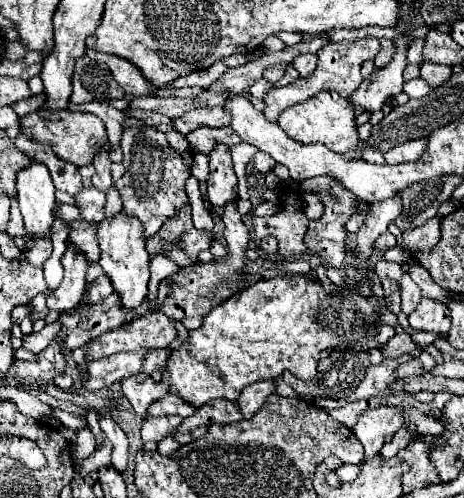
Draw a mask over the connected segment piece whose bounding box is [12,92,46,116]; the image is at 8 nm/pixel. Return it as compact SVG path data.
M44 92L38 94L38 96L30 96L30 98L26 98L26 100L20 100L20 102L16 102L12 108L16 110L18 116L26 116L26 114L32 114L32 112L36 112L38 108L42 108L42 102L46 102L46 94L44 94Z

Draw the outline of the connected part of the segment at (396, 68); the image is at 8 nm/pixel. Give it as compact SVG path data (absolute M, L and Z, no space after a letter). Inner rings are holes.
M402 34L394 42L398 52L394 54L392 62L384 70L374 72L374 76L378 78L374 78L372 82L362 82L360 88L348 98L354 108L372 114L382 110L382 104L388 96L396 96L402 92L402 86L404 86L402 70L406 68L406 50L408 50L410 38Z

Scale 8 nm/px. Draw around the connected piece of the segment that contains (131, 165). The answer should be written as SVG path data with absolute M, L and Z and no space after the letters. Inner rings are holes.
M154 126L126 128L122 134L122 152L126 174L114 184L122 196L124 210L140 218L146 228L146 236L152 236L160 230L166 218L174 216L176 208L188 202L184 186L190 178L190 168L182 162L182 156L168 144L166 134L162 134Z

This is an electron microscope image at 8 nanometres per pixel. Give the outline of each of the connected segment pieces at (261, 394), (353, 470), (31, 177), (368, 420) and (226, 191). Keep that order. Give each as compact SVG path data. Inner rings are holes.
M274 380L256 382L256 384L248 386L246 390L242 390L242 396L238 398L238 406L240 406L244 418L250 418L256 410L260 410L266 404L266 398L270 394L274 394Z
M342 464L340 468L336 468L336 476L342 480L342 482L352 482L356 476L358 476L358 468L360 466L354 466L354 464Z
M32 162L16 176L18 204L24 216L24 226L30 238L46 238L54 220L56 188L48 174L48 168L40 162Z
M386 406L362 412L354 426L354 434L364 446L364 460L372 458L384 446L384 438L396 434L396 430L400 430L402 426L404 426L402 408Z
M216 144L216 148L208 154L208 158L210 158L210 176L206 182L208 200L214 206L224 206L226 202L238 196L230 148L226 144Z

